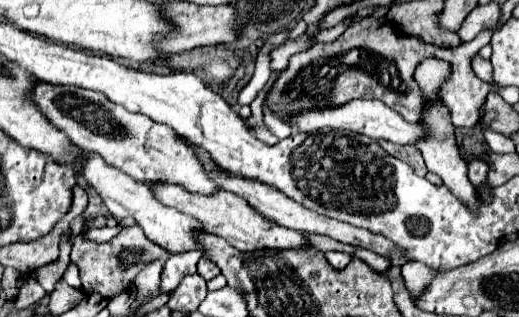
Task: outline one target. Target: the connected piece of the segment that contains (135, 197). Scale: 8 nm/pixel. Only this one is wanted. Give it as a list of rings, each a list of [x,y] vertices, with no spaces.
[[[87,152],[87,164],[83,164],[83,172],[79,172],[79,176],[83,176],[85,182],[101,196],[103,204],[105,204],[107,210],[113,214],[113,218],[121,220],[121,218],[131,216],[131,218],[143,228],[145,236],[147,236],[151,242],[159,244],[161,248],[165,248],[165,250],[169,250],[169,252],[173,252],[173,254],[175,254],[175,252],[185,252],[185,250],[195,250],[195,248],[199,248],[199,244],[197,244],[195,238],[191,236],[193,230],[201,230],[201,224],[199,224],[195,218],[191,218],[191,216],[179,212],[179,210],[175,210],[175,208],[163,206],[161,202],[157,202],[157,200],[153,198],[153,192],[149,190],[147,184],[137,182],[137,180],[133,180],[131,176],[119,172],[117,168],[105,164],[105,160],[103,160],[99,154],[89,154],[89,152]]]

